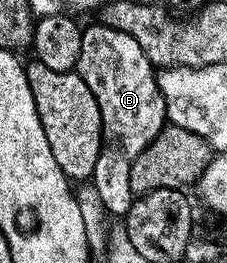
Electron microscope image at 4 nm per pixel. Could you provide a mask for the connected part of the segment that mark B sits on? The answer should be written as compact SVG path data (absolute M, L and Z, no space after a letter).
M104 23L85 25L75 72L91 87L101 112L101 150L91 184L99 191L109 215L124 218L135 194L131 191L131 163L159 135L167 123L165 100L157 86L155 67L131 35Z

